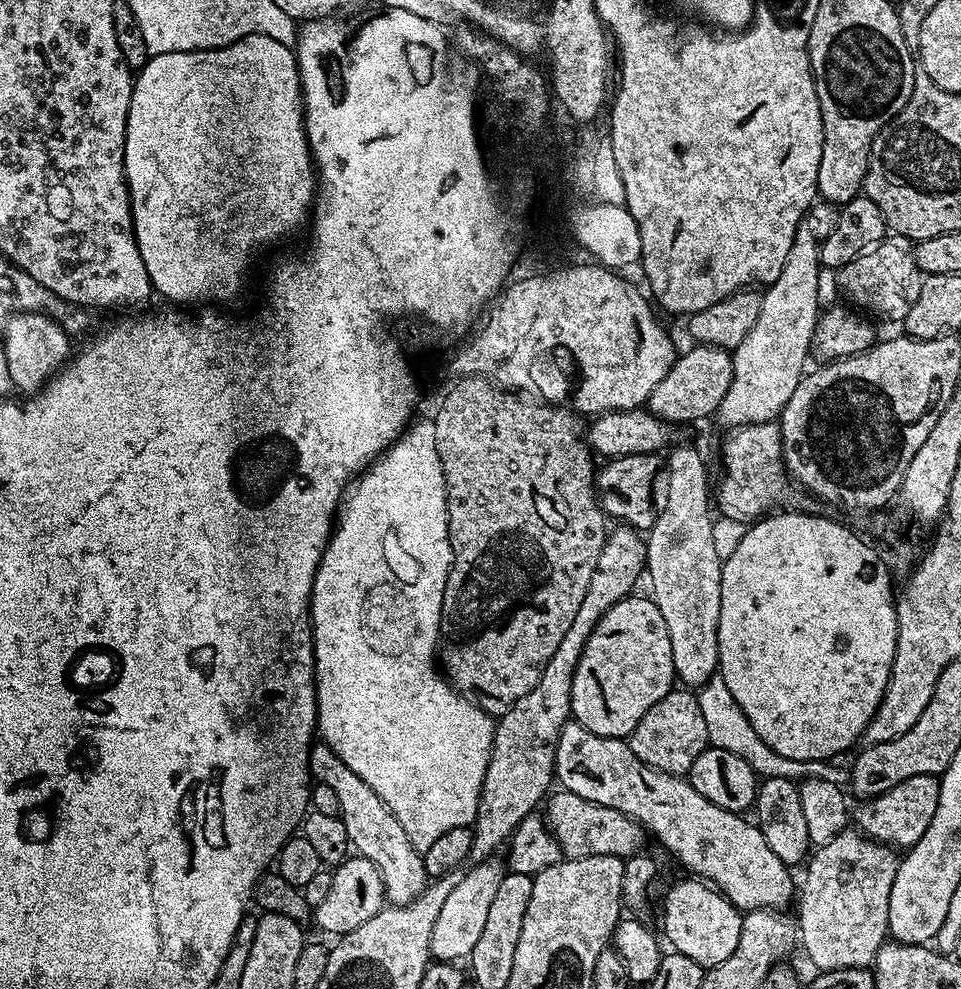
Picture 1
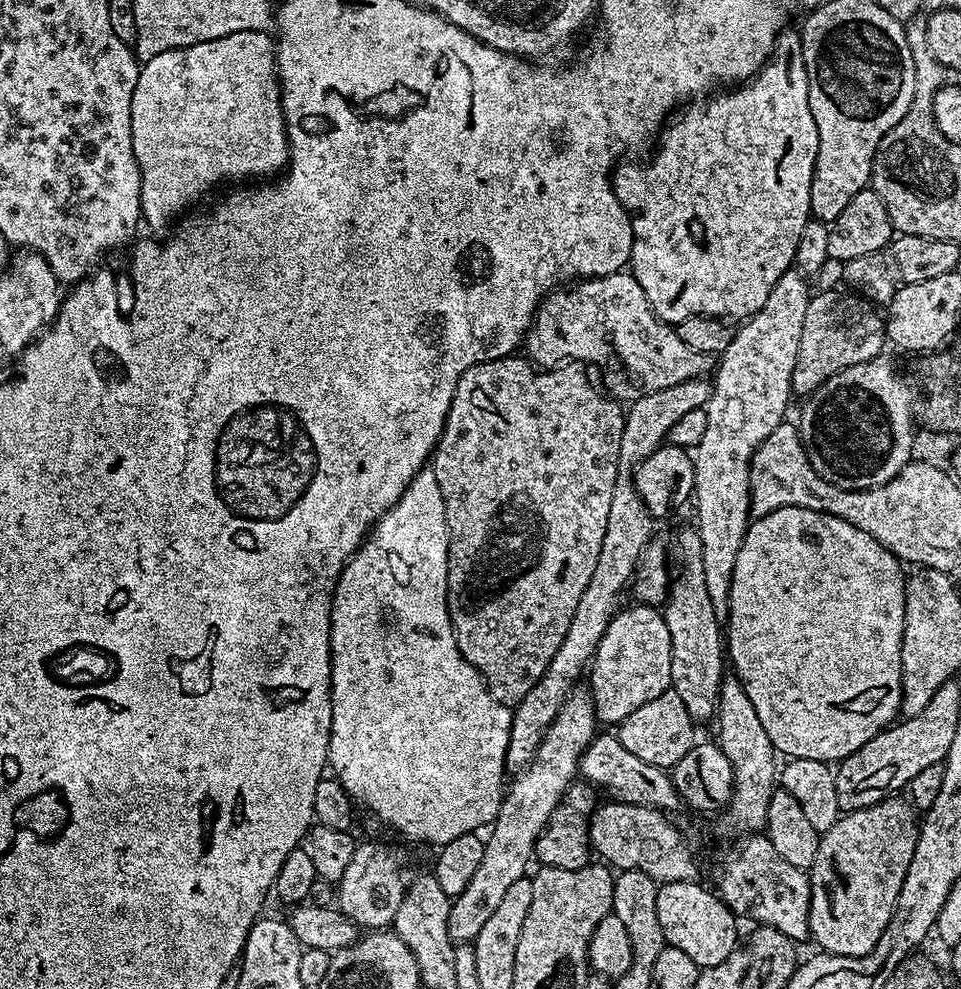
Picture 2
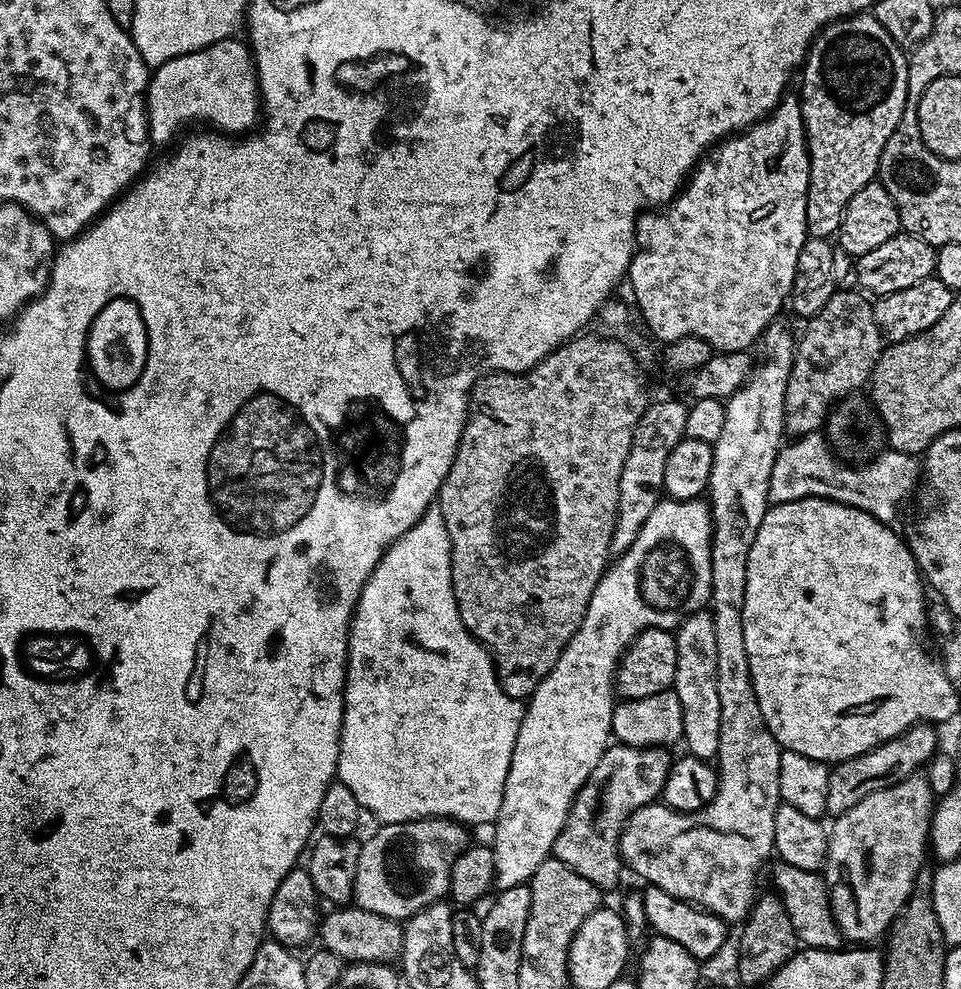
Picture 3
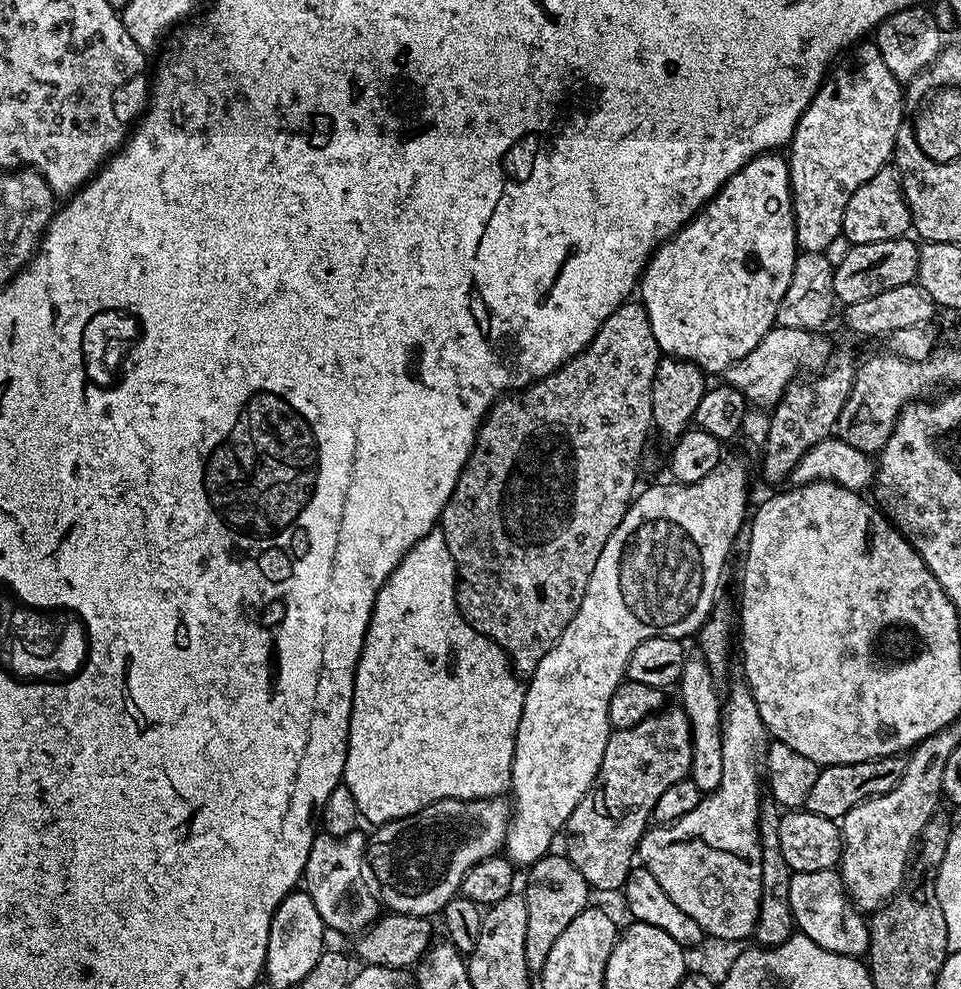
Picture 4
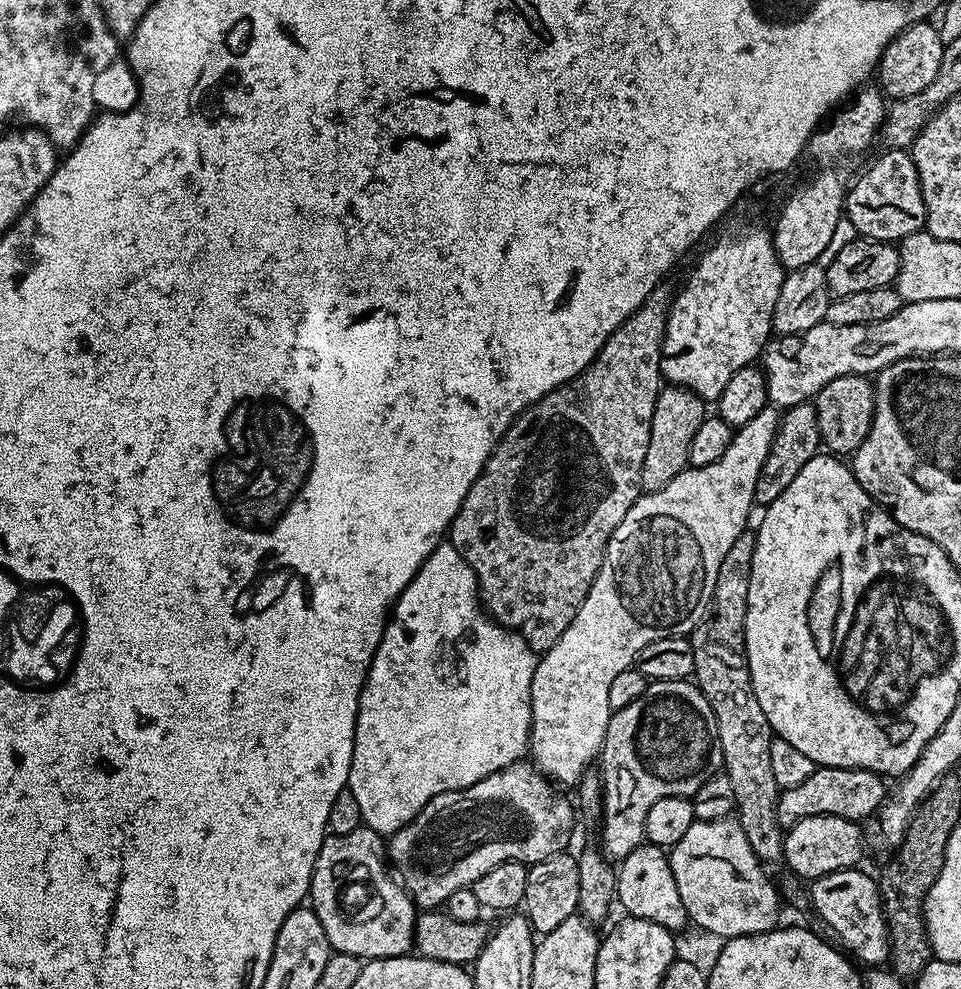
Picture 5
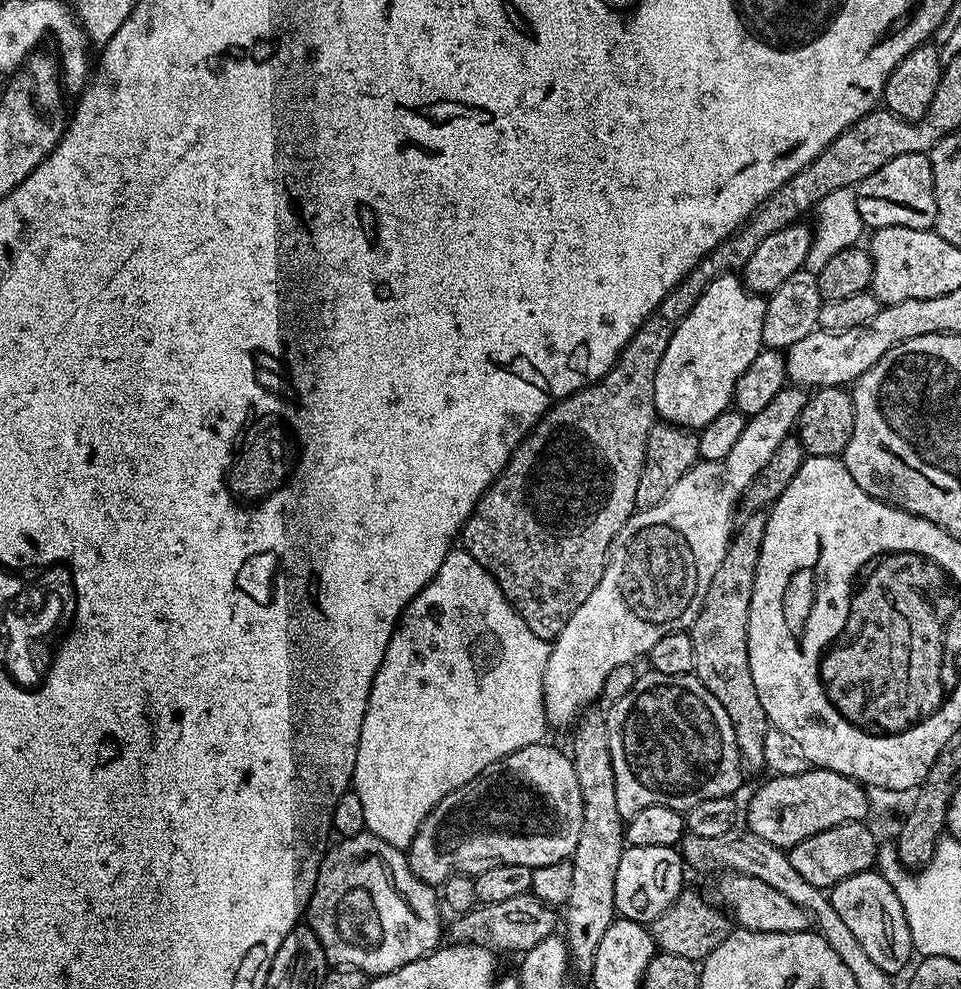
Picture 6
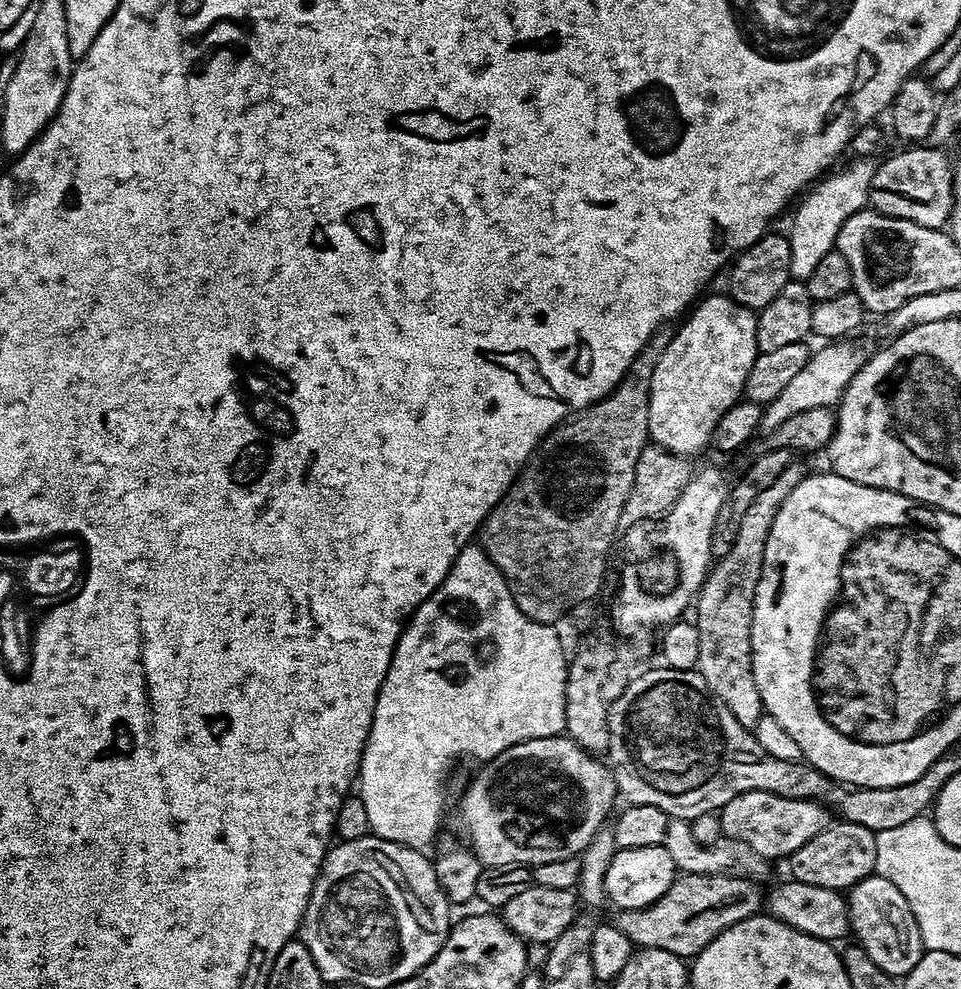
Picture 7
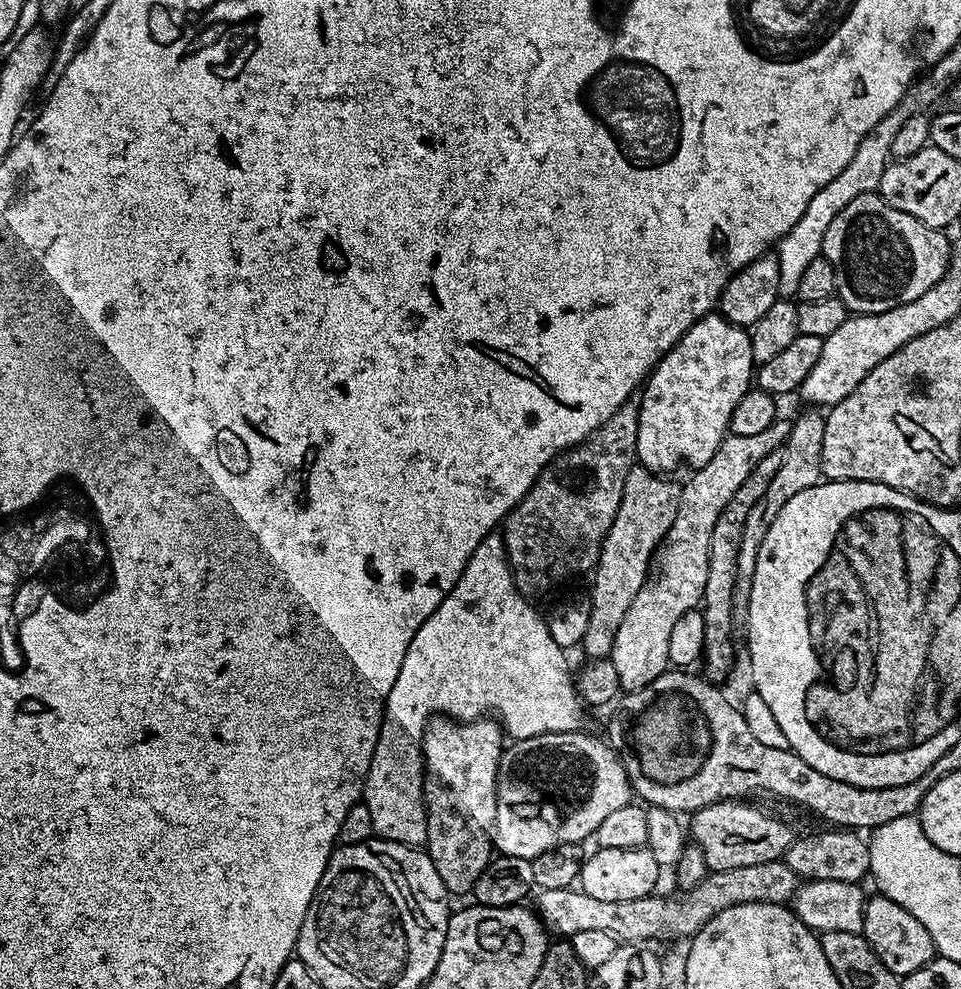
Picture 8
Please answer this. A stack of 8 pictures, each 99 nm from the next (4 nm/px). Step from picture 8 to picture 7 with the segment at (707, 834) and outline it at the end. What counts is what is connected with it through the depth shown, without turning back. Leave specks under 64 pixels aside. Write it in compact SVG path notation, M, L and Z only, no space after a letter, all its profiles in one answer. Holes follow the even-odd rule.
M747 792L738 794L738 798L730 798L724 808L719 809L720 831L727 839L746 842L750 850L755 850L757 854L762 854L770 862L776 860L783 861L792 856L798 846L806 846L814 834L822 834L822 830L827 828L830 823L830 812L823 804L817 800L803 800L802 798L786 798L773 792Z

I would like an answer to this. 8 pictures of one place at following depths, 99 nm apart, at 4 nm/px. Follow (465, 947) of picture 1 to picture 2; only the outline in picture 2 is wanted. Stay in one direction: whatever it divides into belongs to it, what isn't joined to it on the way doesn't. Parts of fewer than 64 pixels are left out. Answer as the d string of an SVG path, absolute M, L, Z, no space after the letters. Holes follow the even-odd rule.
M587 691L579 692L569 696L562 710L558 710L538 746L536 758L515 773L516 781L513 784L511 781L501 799L496 819L490 825L492 833L484 840L482 862L474 878L470 878L470 886L452 900L448 929L453 945L472 944L478 930L494 915L506 890L510 890L514 882L525 879L527 872L524 871L534 860L536 839L542 834L550 814L554 814L554 806L558 806L564 792L577 779L582 754L598 732L591 695Z

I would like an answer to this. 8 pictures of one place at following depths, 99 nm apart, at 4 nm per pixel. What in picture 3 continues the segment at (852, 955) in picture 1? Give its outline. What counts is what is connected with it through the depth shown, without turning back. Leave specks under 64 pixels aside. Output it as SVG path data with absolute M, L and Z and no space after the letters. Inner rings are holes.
M917 774L906 778L902 782L898 782L894 786L890 786L886 790L874 790L874 794L866 794L866 798L862 798L862 802L858 802L858 806L850 806L850 810L846 810L841 816L835 817L831 821L830 831L828 832L828 853L824 859L822 875L824 883L828 885L828 904L832 907L832 919L836 921L836 925L840 928L840 935L848 942L876 942L876 940L885 935L891 928L893 920L900 914L900 909L904 907L904 903L911 898L916 887L916 877L920 875L924 864L924 850L929 847L929 832L932 824L932 814L934 809L934 797L932 795L932 787L928 781L927 775Z

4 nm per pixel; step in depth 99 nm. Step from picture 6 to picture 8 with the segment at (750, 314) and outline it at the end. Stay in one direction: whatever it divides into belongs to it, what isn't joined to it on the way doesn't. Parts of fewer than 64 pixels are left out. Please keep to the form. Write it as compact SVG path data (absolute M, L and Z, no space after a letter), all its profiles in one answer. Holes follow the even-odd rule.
M719 314L704 316L666 355L657 362L642 388L638 403L638 446L636 459L643 467L661 474L676 474L679 468L695 470L706 466L710 458L714 458L714 450L729 435L728 423L730 414L734 414L734 406L742 402L742 398L753 387L754 365L752 363L752 347L748 337L749 329L732 324Z

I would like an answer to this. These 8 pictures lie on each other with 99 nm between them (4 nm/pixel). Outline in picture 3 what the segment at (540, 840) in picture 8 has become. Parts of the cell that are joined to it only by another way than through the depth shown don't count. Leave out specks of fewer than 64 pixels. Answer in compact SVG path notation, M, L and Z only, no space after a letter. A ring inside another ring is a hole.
M427 816L425 820L411 820L410 822L398 822L397 824L380 824L377 829L377 832L368 841L363 841L360 844L360 852L356 856L356 877L352 887L355 907L362 910L370 910L374 914L382 914L391 920L407 922L410 917L421 912L423 908L428 908L431 904L441 903L448 896L450 870L452 869L454 858L458 858L458 854L462 854L462 850L466 850L470 843L469 829L457 822L457 820L445 820L443 816Z

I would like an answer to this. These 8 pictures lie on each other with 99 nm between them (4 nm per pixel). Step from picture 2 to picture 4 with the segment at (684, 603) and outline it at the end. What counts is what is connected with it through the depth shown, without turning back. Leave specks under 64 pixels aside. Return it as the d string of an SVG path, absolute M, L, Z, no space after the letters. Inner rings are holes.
M699 654L689 655L684 661L684 669L680 675L678 691L680 691L679 707L688 715L692 727L692 771L690 778L701 790L709 794L715 791L722 782L722 696L716 693L717 677L709 670L704 657Z

